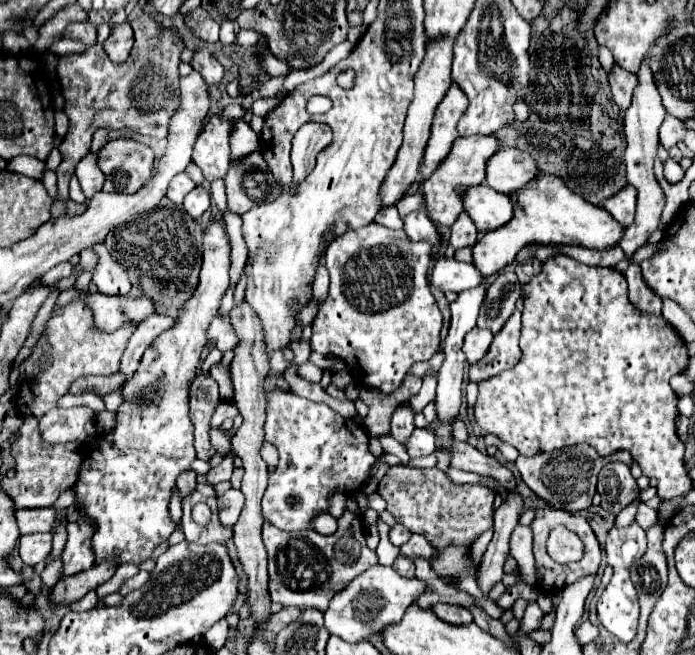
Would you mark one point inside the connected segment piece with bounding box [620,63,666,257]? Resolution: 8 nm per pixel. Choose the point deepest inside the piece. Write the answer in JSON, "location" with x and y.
{"location":[641,122]}

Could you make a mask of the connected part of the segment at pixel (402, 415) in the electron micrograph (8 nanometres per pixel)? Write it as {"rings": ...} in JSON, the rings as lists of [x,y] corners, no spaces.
{"rings":[[[402,405],[394,411],[394,417],[392,417],[392,423],[390,423],[390,437],[394,437],[398,443],[406,445],[408,437],[412,435],[414,431],[414,413],[410,407]]]}

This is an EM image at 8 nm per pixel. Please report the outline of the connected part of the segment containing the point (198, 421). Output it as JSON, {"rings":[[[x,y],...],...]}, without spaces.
{"rings":[[[198,373],[190,387],[190,419],[194,423],[196,457],[202,461],[210,461],[216,453],[208,439],[210,419],[216,401],[218,401],[218,383],[212,377],[204,377],[202,373]]]}

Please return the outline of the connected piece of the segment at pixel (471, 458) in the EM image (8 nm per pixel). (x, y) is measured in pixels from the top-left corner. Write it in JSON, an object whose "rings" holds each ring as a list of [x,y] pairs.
{"rings":[[[454,441],[452,467],[458,467],[462,471],[470,471],[470,473],[476,473],[482,477],[492,477],[506,491],[514,491],[514,487],[516,487],[516,479],[514,479],[512,471],[508,471],[504,465],[500,465],[494,457],[474,449],[470,443]]]}

